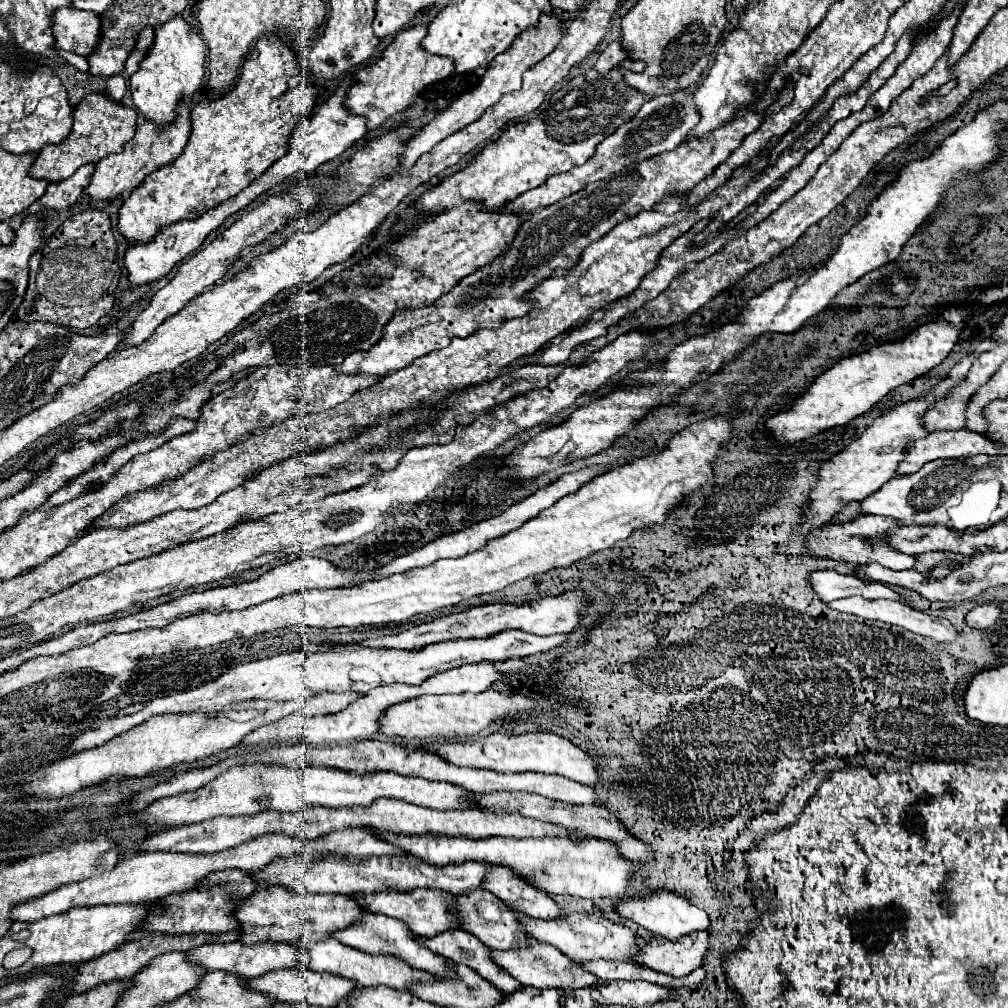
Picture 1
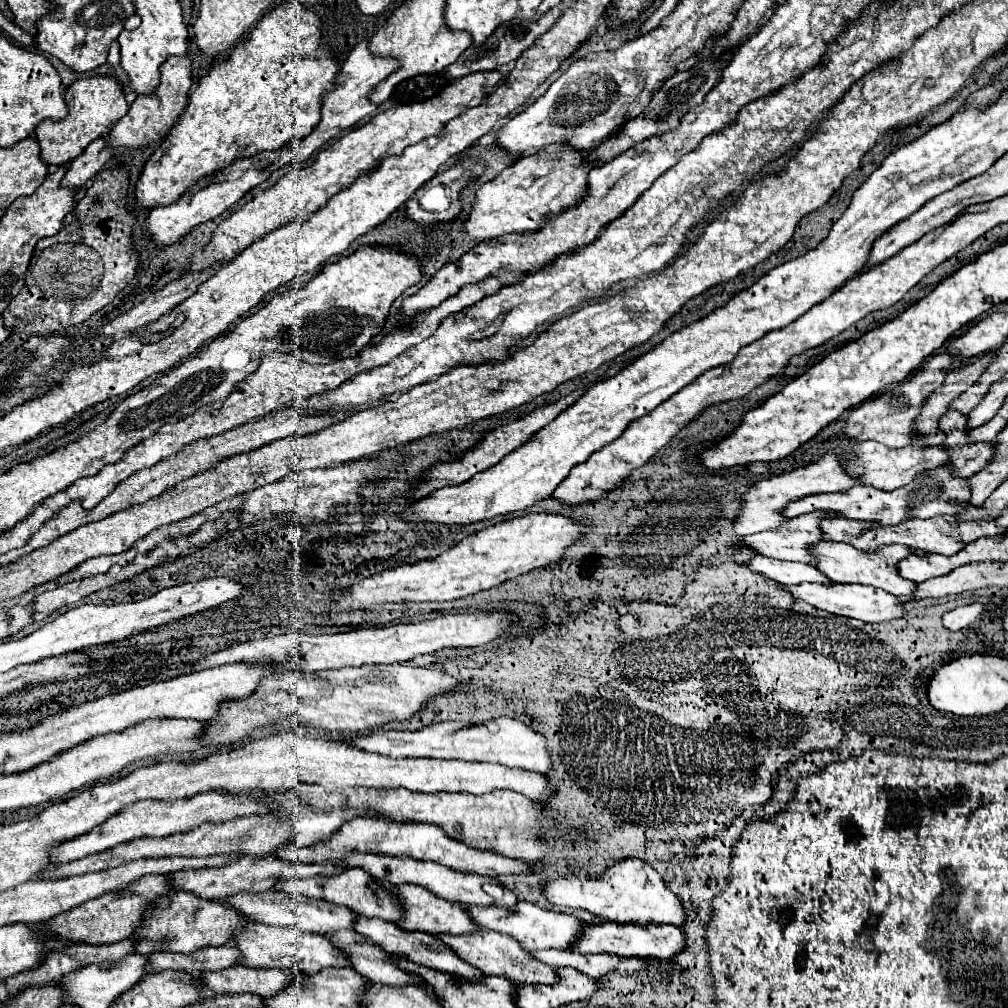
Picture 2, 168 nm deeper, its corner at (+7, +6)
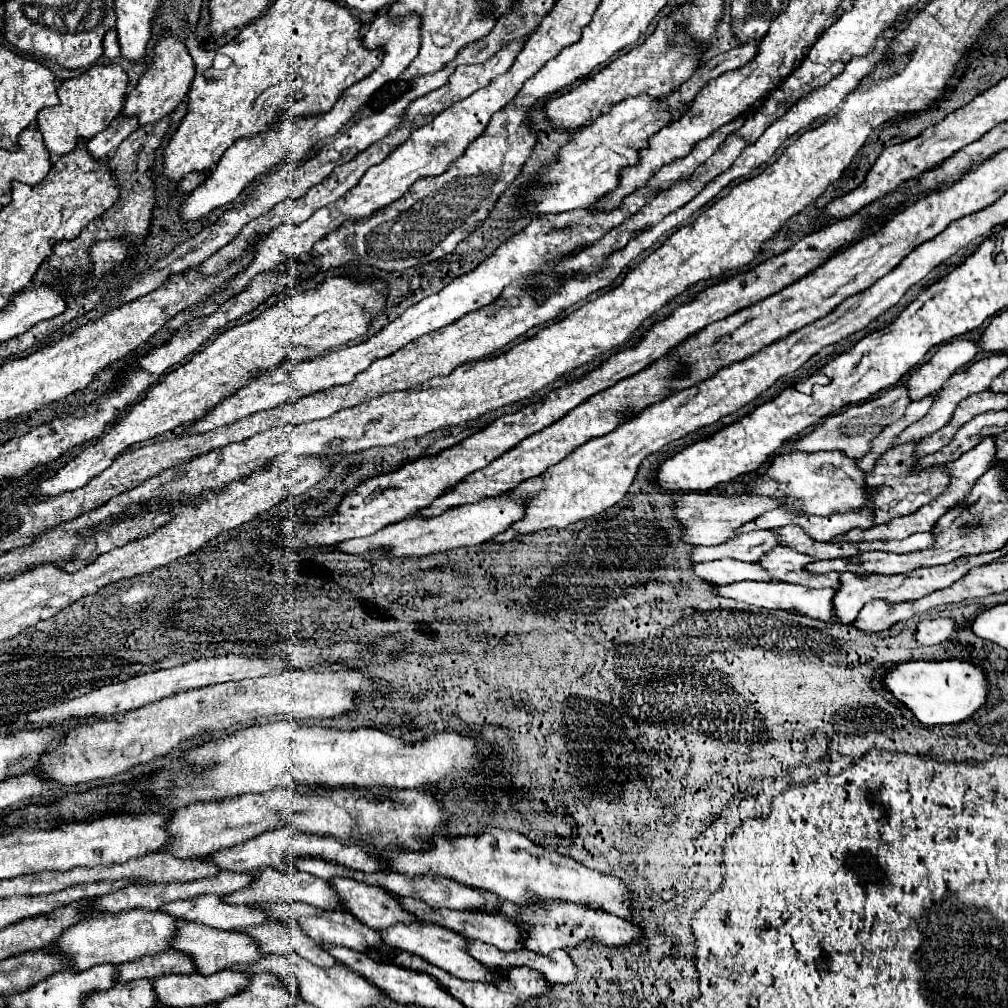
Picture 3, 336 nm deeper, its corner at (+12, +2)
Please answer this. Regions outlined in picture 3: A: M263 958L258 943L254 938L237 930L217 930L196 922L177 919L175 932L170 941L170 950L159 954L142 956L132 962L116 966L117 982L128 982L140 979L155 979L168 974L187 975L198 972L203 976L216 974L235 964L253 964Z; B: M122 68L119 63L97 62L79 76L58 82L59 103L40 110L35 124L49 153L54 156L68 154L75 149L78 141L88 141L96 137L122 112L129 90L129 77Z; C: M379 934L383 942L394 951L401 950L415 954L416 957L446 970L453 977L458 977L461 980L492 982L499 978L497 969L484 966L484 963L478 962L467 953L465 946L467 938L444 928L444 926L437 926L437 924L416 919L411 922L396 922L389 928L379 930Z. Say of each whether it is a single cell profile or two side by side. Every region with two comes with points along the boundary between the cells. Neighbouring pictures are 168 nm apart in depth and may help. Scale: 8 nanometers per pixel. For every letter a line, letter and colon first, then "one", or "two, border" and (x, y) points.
A: two, border (170, 949), (184, 953), (191, 960), (196, 971)
B: one
C: one

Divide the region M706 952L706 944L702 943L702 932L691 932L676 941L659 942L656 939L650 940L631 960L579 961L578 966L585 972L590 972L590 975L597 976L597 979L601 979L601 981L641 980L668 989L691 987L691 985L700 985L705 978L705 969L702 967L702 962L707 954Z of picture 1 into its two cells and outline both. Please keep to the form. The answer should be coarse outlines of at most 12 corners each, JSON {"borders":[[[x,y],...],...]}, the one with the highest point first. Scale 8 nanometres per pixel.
{"borders":[[[702,932],[650,940],[631,959],[682,977],[702,967]],[[631,960],[579,961],[579,968],[601,981],[641,980],[691,987],[703,982],[705,969],[682,977],[643,968]]]}

